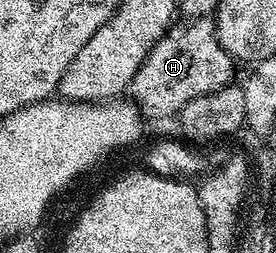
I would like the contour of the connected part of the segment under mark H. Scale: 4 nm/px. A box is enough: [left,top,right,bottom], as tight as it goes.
[127,19,235,117]

